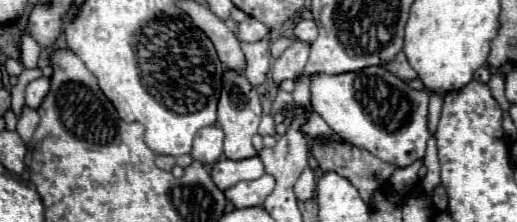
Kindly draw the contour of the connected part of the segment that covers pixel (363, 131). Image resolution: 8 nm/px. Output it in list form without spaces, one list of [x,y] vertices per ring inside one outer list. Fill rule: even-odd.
[[[383,66],[337,76],[315,74],[311,78],[311,106],[345,142],[365,148],[383,162],[405,168],[425,158],[427,140],[431,138],[427,126],[429,94],[413,90]]]

